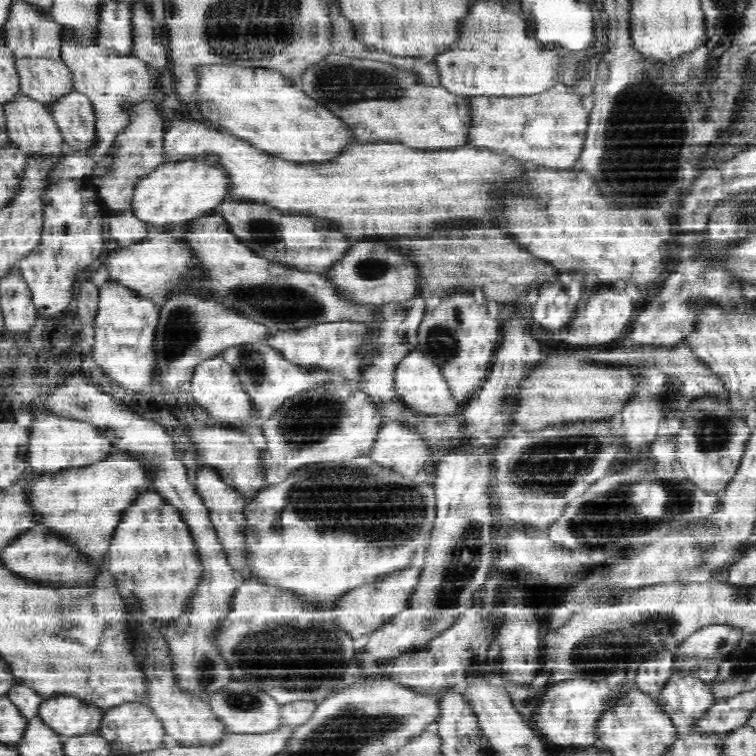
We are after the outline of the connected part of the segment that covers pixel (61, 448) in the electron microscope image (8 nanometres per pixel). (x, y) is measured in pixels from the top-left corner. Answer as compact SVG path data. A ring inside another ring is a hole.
M50 414L33 420L30 428L30 452L28 468L36 473L56 473L63 469L89 467L106 460L117 451L116 443L102 429L88 420Z

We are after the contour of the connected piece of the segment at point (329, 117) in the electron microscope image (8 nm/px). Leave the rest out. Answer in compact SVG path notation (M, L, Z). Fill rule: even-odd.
M206 66L201 70L201 87L198 88L198 97L197 97L197 108L200 109L200 112L204 116L204 120L208 120L212 123L212 126L224 126L230 134L234 134L234 136L238 136L238 138L244 138L244 140L248 140L248 142L252 142L256 148L260 148L260 150L266 150L266 152L270 152L270 154L280 154L278 158L284 158L284 160L292 160L292 162L300 162L300 164L310 164L310 162L314 162L314 164L324 164L324 162L332 162L332 160L336 160L336 158L340 158L354 142L356 142L356 136L354 136L354 130L340 118L340 116L336 116L332 110L328 110L328 106L322 106L318 100L314 100L314 98L310 98L311 95L306 93L305 90L300 90L300 88L296 88L297 84L294 86L290 86L293 84L286 80L284 82L284 76L280 74L280 72L276 72L276 70L244 70L244 68L240 68L240 66Z

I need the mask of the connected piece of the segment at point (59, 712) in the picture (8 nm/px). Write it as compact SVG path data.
M73 695L46 698L40 708L42 720L64 737L86 734L100 728L106 710Z

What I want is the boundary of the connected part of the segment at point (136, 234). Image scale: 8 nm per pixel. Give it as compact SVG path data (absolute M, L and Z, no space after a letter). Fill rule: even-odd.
M133 210L123 211L118 214L110 214L107 219L107 230L112 238L132 244L148 239L148 222L138 219Z

